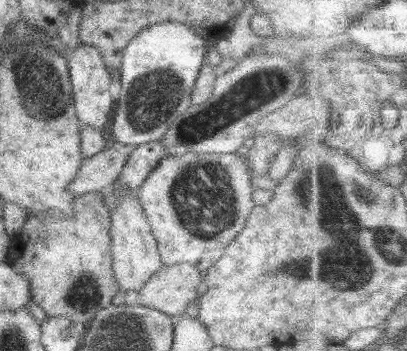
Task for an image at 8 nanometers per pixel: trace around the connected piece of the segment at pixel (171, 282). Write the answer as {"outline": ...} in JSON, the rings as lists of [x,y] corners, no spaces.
{"outline":[[[192,265],[162,267],[140,289],[138,303],[166,315],[182,315],[188,303],[200,295],[203,280],[200,271]]]}

